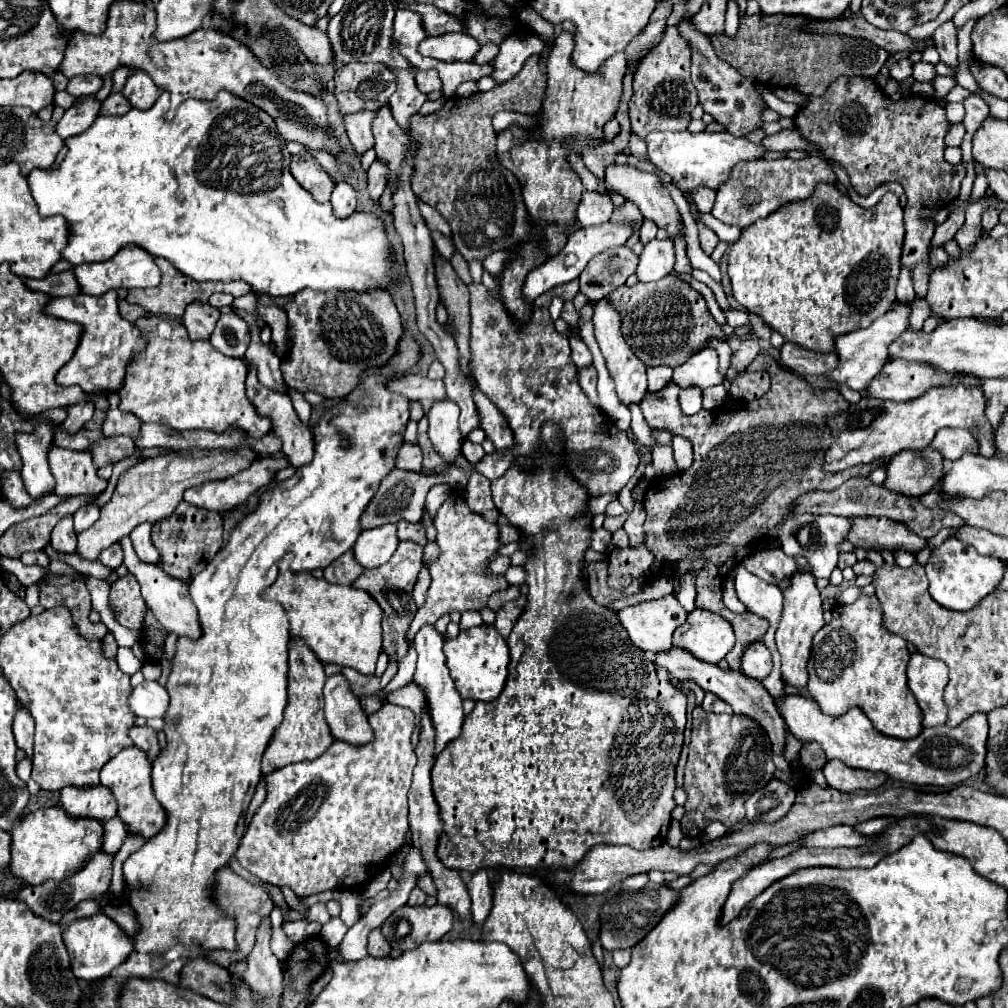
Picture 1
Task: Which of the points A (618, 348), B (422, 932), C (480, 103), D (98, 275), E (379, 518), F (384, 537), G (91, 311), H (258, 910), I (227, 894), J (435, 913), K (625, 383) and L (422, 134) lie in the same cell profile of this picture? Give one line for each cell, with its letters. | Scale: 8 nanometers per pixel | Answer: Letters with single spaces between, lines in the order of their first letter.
A K
B J
C L
D
E
F
G
H I

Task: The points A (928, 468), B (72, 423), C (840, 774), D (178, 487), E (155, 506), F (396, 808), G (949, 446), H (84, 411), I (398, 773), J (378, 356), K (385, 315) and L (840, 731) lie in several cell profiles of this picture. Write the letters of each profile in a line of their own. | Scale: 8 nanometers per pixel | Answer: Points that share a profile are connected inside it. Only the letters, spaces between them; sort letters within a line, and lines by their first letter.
A
B H
C
D E
F I
G
J K
L

